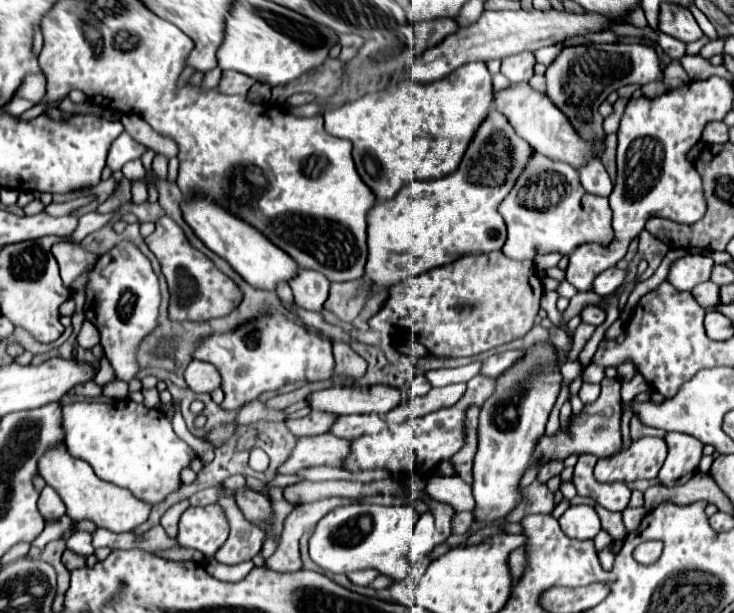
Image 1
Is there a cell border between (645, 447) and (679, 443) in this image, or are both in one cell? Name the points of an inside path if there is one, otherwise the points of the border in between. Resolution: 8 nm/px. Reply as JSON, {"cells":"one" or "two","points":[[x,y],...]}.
{"cells":"two","points":[[658,477],[660,468],[662,467],[662,464],[664,463],[664,460],[666,459],[668,453],[667,446],[663,438]]}

